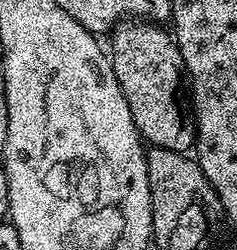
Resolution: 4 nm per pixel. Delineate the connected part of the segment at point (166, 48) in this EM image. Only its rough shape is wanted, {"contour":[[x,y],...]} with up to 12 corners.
{"contour":[[124,20],[111,67],[140,138],[187,152],[185,71],[172,31]]}

